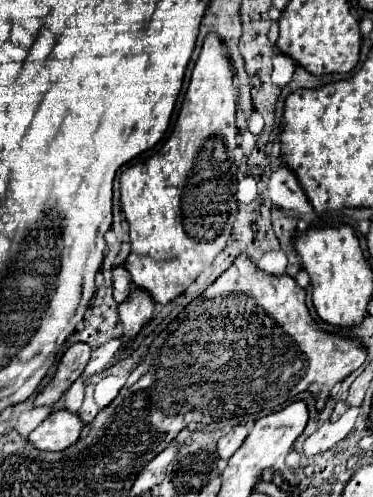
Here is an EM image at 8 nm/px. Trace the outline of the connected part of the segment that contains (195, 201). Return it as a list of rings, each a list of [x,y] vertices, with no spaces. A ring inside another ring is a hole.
[[[208,34],[192,70],[190,86],[182,100],[182,108],[170,138],[144,164],[132,164],[120,174],[120,204],[130,226],[132,244],[124,266],[130,272],[134,286],[150,292],[160,304],[168,304],[178,294],[182,294],[200,276],[200,272],[212,264],[216,254],[224,250],[238,212],[238,166],[234,156],[234,150],[238,148],[236,90],[232,62],[222,50],[222,40],[214,34]]]

